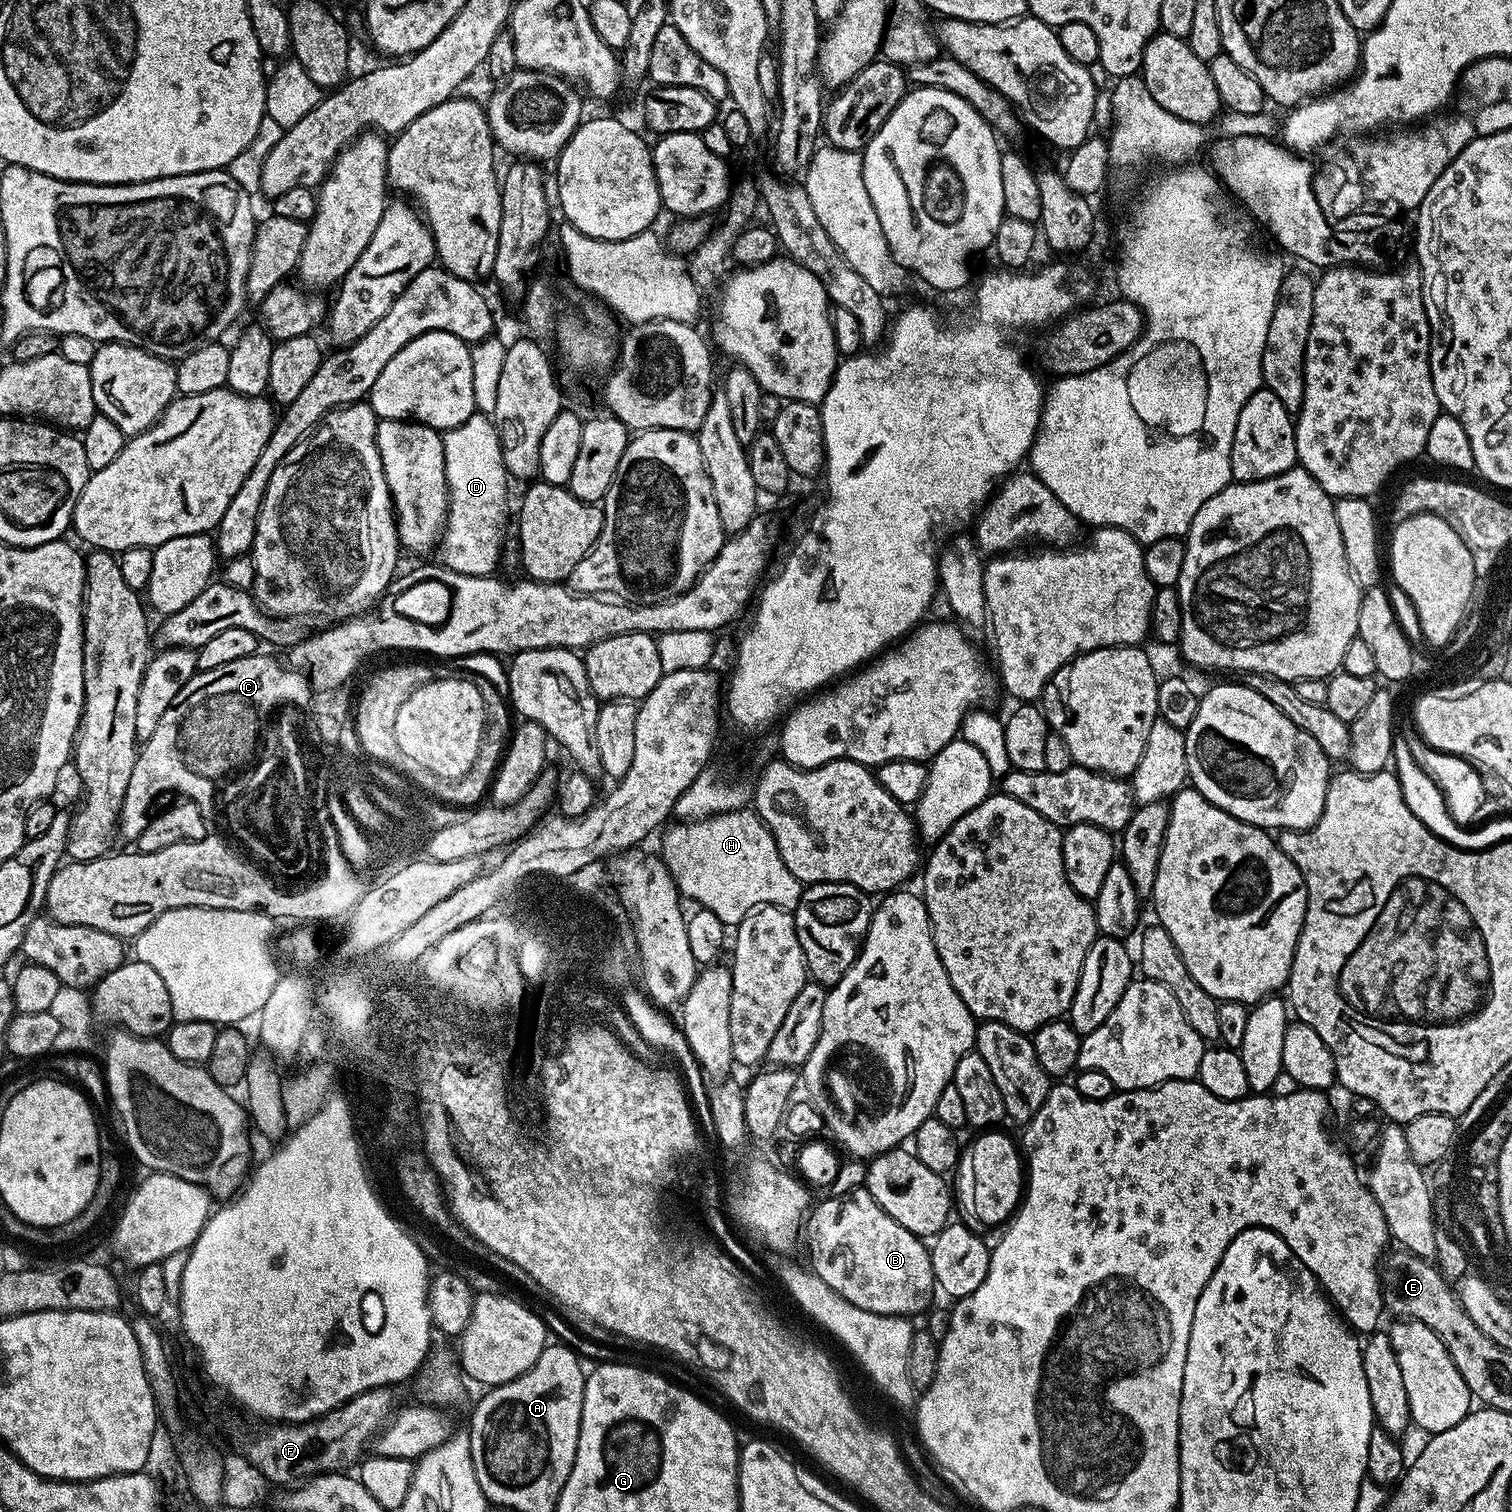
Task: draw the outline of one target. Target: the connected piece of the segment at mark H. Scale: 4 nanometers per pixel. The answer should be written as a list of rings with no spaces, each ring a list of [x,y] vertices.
[[[750,808],[732,810],[709,816],[702,820],[673,823],[663,840],[663,848],[672,853],[670,869],[681,895],[697,900],[699,907],[713,911],[725,927],[734,928],[742,918],[758,905],[778,905],[793,911],[800,901],[804,886],[782,861],[777,842],[764,821]]]

